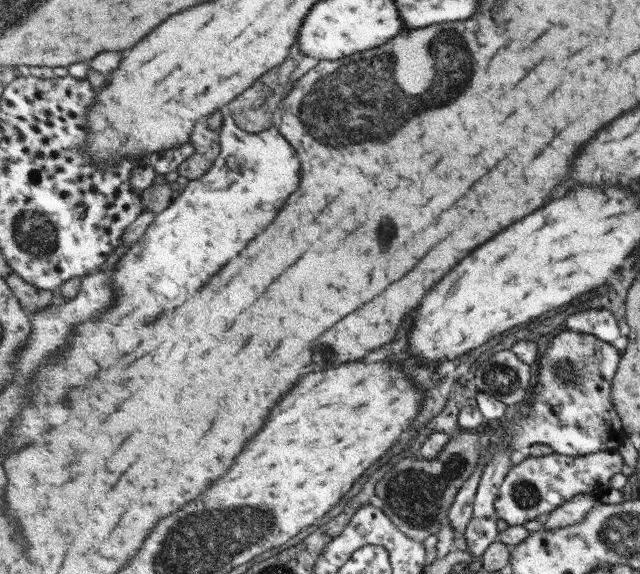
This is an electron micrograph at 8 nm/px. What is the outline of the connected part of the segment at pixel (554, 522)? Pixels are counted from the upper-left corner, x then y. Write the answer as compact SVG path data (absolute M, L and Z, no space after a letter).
M580 493L580 496L567 501L544 519L542 530L551 530L567 525L580 523L588 515L589 509L596 503L596 497L590 493Z

